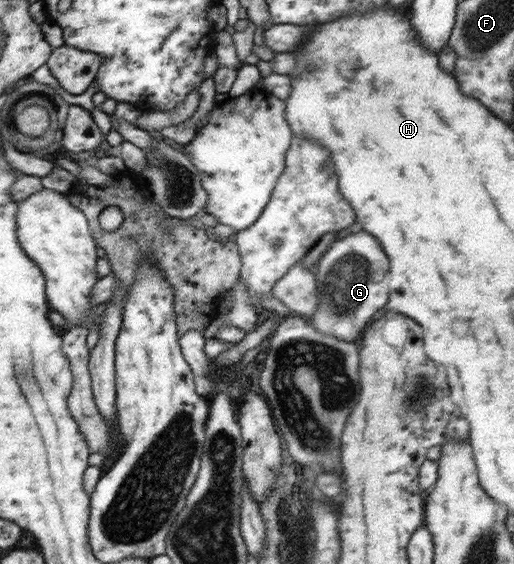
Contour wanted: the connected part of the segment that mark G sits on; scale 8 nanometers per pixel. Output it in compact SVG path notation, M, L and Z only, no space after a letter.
M365 231L350 233L336 240L316 265L319 307L307 319L321 334L345 342L358 341L373 314L384 308L389 300L389 262L381 243Z

